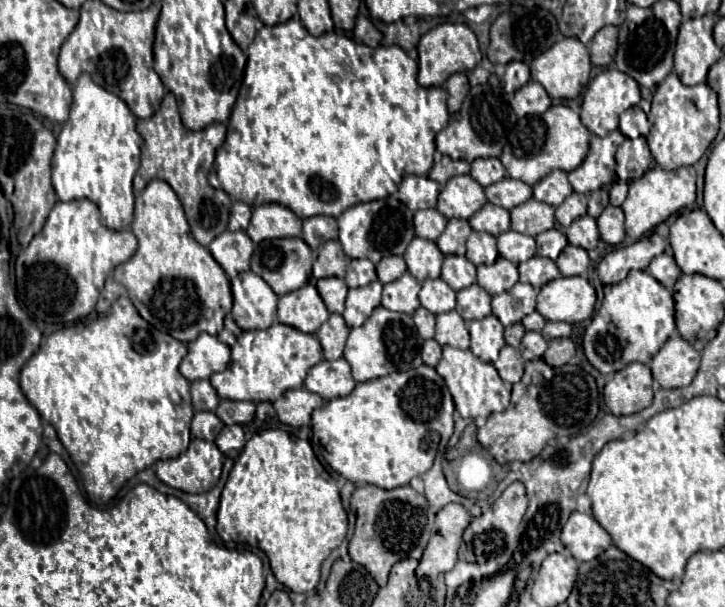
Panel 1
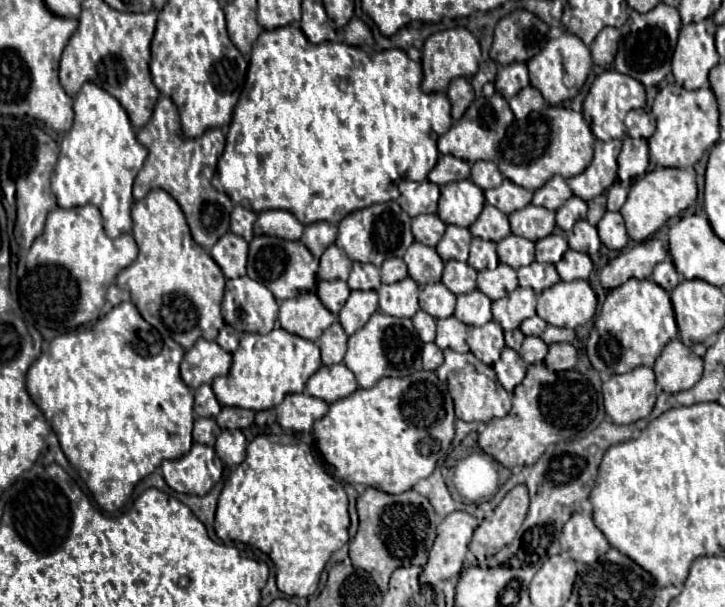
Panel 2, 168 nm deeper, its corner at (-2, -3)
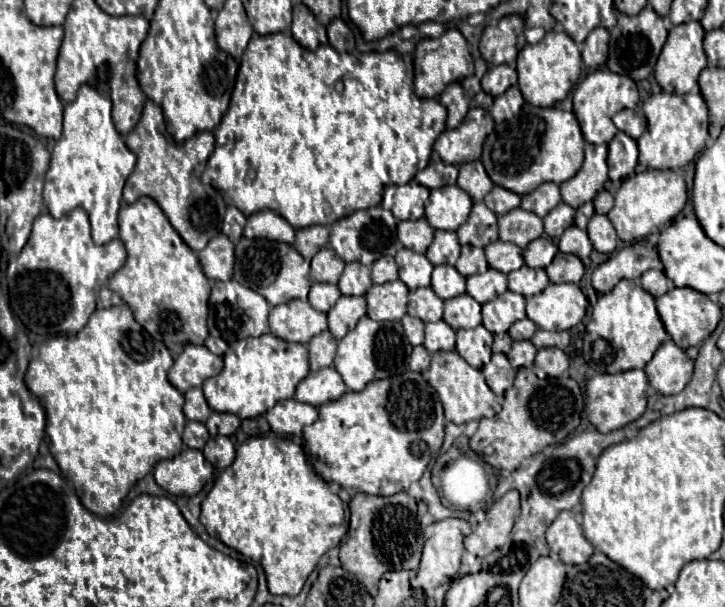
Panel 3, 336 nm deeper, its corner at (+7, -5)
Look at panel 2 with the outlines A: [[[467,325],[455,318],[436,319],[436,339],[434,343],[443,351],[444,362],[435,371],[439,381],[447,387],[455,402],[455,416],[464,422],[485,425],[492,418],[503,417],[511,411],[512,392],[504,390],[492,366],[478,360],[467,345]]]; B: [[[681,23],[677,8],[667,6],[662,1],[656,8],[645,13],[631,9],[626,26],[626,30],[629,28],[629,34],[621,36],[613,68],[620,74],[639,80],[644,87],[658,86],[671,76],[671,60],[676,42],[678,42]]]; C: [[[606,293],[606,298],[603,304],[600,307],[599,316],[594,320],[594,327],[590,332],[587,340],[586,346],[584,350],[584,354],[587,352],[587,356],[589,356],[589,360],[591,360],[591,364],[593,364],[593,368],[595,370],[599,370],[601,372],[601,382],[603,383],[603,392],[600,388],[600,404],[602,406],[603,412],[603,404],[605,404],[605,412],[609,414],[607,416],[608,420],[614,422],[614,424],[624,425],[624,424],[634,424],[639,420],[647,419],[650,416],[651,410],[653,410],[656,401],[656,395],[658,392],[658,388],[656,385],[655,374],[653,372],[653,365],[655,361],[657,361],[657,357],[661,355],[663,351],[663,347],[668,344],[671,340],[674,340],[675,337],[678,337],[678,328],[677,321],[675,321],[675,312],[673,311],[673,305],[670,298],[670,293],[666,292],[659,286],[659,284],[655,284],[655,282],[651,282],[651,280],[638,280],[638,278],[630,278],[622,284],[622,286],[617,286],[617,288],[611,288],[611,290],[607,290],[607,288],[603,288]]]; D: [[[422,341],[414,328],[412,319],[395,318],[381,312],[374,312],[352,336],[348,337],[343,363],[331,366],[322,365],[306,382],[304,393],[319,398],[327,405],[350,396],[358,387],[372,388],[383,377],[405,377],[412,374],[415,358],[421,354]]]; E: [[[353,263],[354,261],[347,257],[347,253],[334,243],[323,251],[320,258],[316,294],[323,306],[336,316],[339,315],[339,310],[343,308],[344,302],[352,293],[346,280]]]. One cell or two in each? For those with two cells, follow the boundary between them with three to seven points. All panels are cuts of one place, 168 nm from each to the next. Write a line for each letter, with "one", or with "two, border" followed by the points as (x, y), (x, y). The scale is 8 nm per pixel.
A: two, border (443, 351), (446, 348), (462, 352), (470, 351)
B: one
C: two, border (652, 370), (646, 365), (637, 365), (622, 373), (613, 373), (601, 380)
D: two, border (344, 362), (344, 365), (354, 376), (358, 386)
E: two, border (318, 281), (334, 279), (345, 281)

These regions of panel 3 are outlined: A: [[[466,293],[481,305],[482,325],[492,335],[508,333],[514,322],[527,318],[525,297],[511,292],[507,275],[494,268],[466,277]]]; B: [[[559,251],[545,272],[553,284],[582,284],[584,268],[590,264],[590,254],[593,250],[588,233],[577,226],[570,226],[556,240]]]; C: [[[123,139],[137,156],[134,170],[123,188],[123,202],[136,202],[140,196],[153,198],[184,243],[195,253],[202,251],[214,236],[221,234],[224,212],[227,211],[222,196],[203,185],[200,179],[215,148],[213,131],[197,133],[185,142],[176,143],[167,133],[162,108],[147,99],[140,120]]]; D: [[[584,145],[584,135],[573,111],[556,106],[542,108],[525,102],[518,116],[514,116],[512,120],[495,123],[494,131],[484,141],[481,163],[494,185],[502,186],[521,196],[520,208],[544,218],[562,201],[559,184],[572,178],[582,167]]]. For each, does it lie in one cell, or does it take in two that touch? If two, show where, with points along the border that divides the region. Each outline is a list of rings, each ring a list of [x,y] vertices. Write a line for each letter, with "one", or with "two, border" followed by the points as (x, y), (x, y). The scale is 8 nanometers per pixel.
A: two, border (508, 290), (506, 289), (500, 295), (481, 305)
B: two, border (559, 251), (573, 253), (586, 264)
C: one
D: two, border (558, 185), (553, 181), (544, 181), (521, 197)

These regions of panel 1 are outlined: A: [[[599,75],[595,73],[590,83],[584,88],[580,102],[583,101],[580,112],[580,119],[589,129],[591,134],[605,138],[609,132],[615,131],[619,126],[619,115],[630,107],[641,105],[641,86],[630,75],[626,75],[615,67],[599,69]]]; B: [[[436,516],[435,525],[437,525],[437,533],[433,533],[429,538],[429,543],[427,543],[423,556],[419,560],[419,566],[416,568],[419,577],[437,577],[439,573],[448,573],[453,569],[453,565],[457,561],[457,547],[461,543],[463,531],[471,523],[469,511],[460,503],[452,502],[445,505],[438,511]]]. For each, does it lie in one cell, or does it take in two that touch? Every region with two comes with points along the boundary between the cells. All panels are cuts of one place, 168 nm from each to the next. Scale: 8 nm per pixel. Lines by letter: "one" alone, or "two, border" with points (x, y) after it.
A: one
B: one

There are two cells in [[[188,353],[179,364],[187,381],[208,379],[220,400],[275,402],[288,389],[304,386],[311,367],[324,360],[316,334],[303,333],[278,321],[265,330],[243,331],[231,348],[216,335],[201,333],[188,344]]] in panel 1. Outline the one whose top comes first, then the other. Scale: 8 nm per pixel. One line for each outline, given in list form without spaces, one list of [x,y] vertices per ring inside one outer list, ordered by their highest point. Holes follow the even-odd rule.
[[[278,321],[265,330],[243,331],[231,347],[232,362],[225,371],[213,373],[210,382],[220,400],[275,402],[288,389],[304,386],[311,367],[324,360],[316,334],[303,333]]]
[[[201,333],[187,346],[188,353],[179,364],[179,372],[187,381],[210,380],[213,373],[225,371],[232,362],[231,348],[216,335]]]

